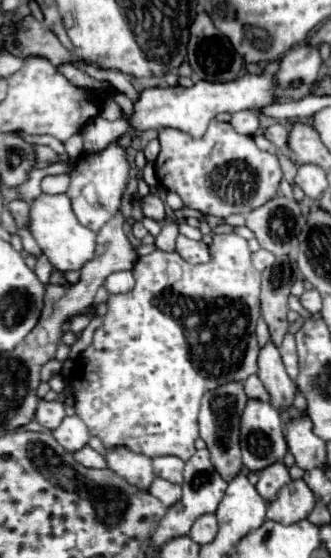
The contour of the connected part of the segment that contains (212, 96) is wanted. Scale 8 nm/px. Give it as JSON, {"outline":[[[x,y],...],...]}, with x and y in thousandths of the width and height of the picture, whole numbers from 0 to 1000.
{"outline":[[[737,131],[731,138],[683,149],[640,149],[640,145],[598,145],[580,156],[459,156],[435,159],[423,167],[417,185],[405,185],[405,210],[399,210],[399,231],[411,235],[441,235],[441,231],[495,231],[495,228],[526,228],[544,231],[580,246],[610,246],[628,220],[671,199],[683,203],[713,203],[737,195],[798,195],[810,188],[840,185],[834,174],[834,145],[828,134],[804,131]]]}

